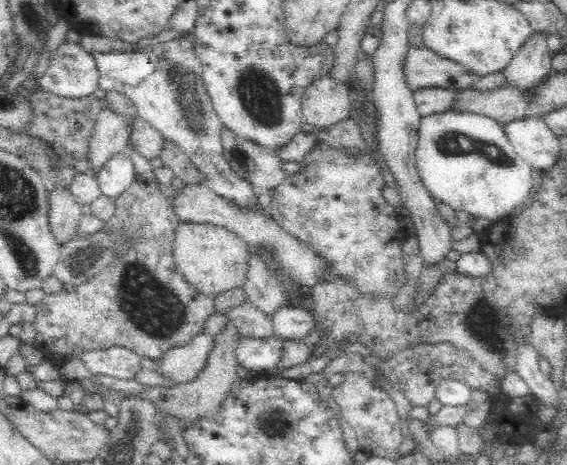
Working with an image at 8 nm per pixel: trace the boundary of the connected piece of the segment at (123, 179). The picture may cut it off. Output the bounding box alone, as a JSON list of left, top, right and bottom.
[95,152,135,199]

